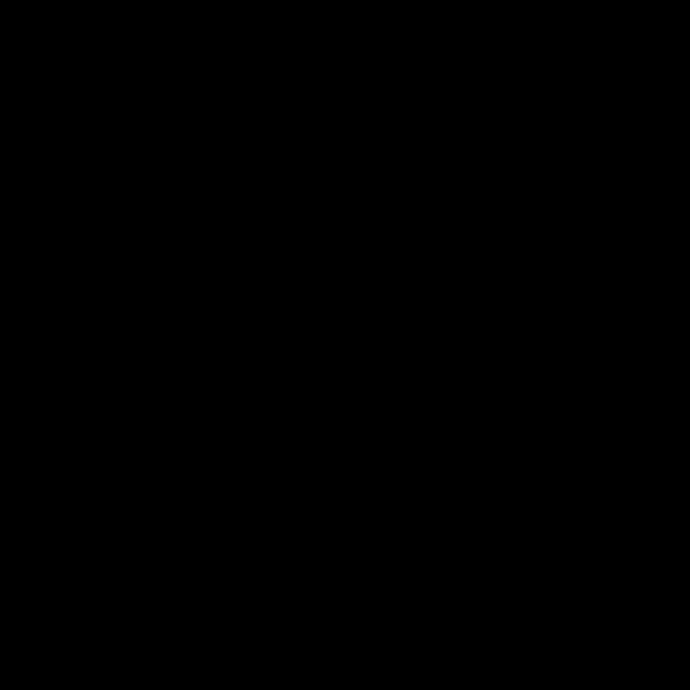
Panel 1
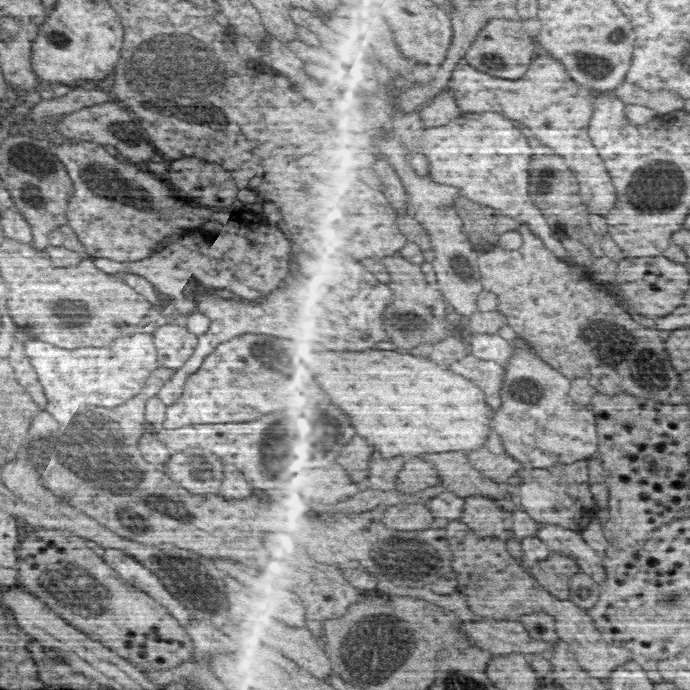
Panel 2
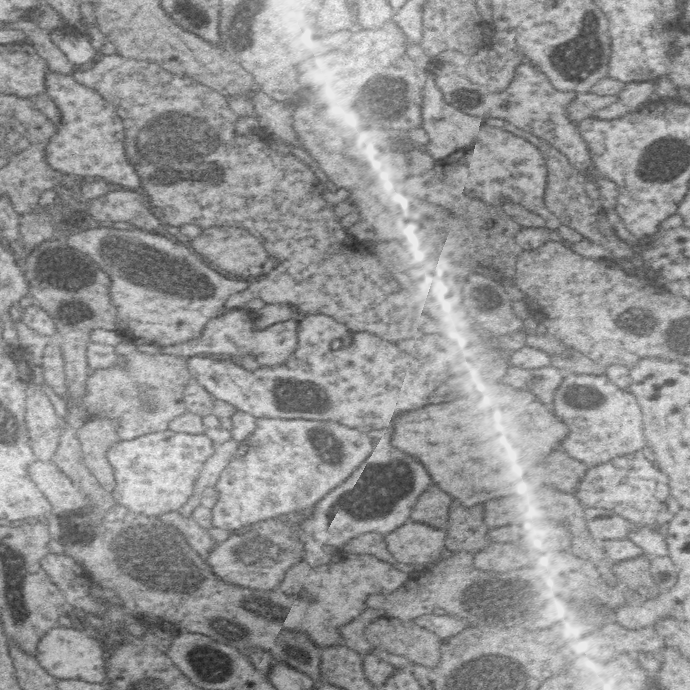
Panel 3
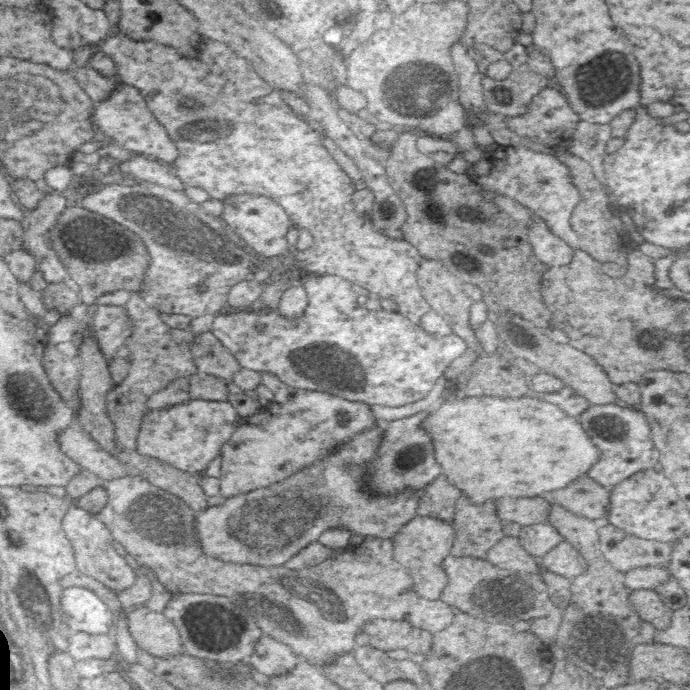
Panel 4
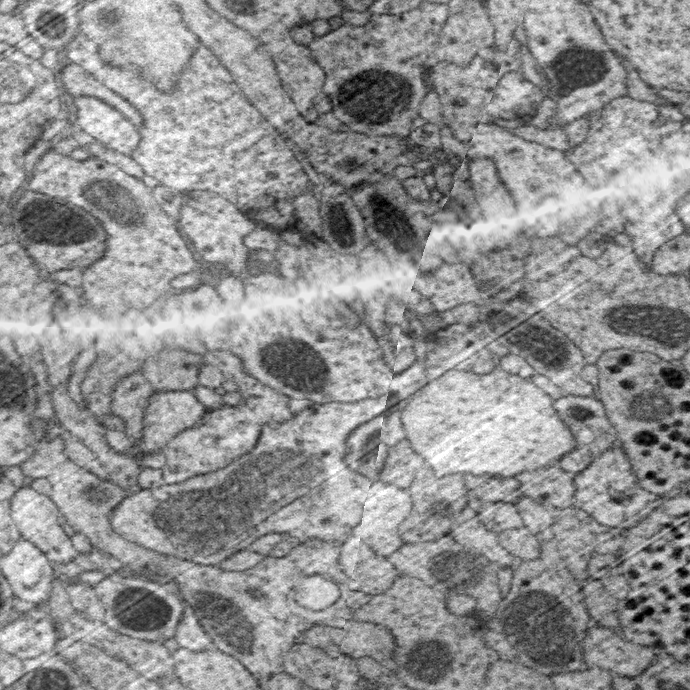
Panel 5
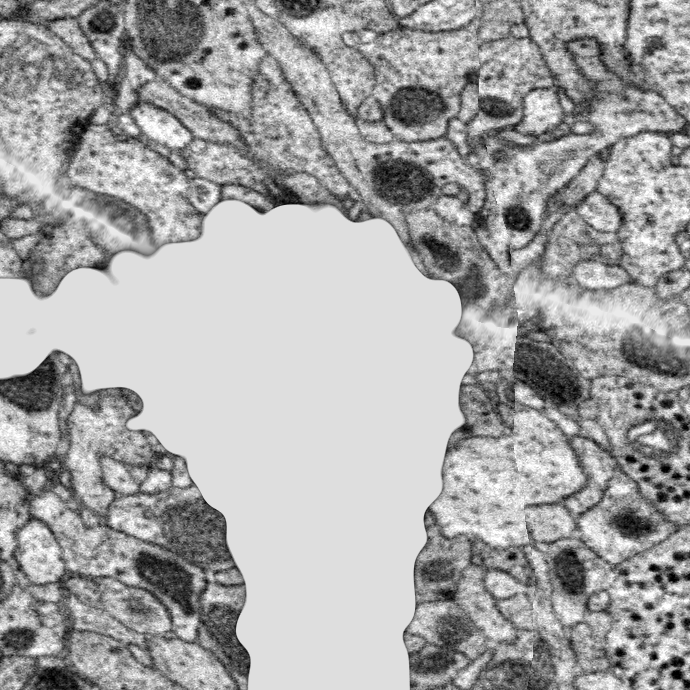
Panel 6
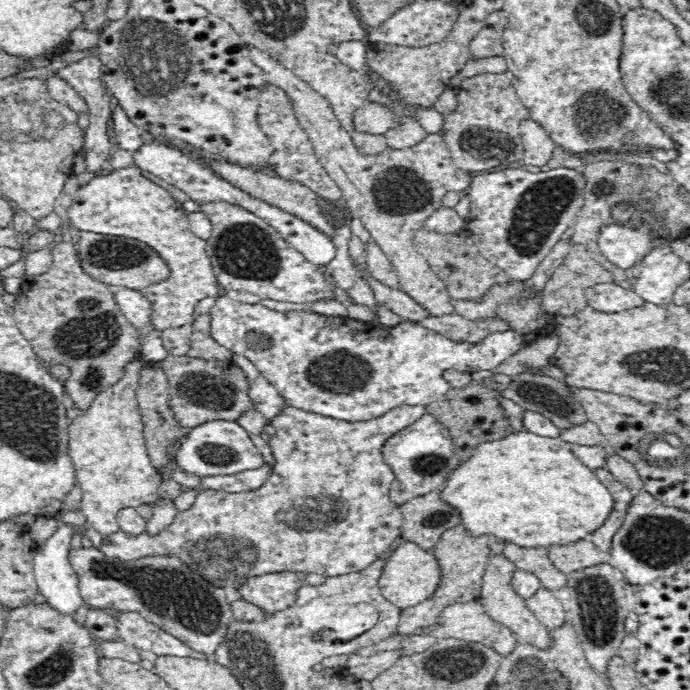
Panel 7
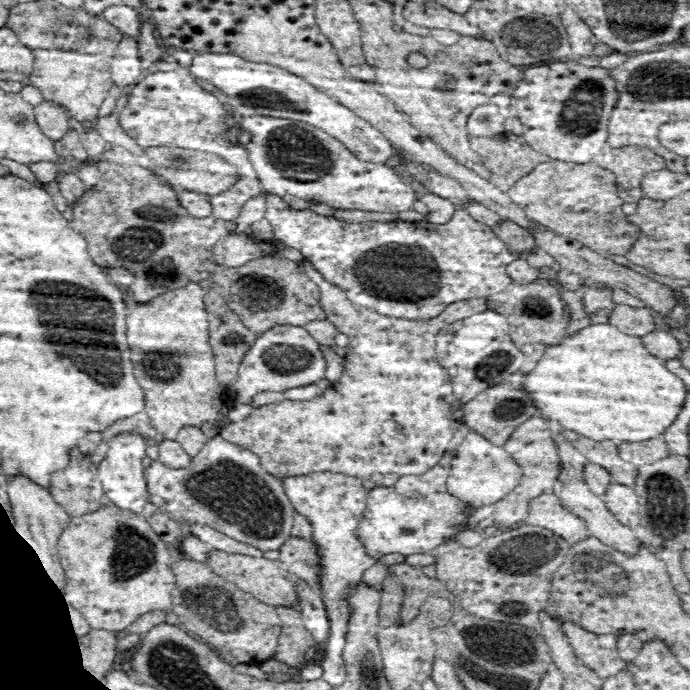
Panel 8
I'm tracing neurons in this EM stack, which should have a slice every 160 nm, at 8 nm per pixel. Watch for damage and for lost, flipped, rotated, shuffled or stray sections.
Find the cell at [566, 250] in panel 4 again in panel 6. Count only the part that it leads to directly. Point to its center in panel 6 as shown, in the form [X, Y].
[513, 194]

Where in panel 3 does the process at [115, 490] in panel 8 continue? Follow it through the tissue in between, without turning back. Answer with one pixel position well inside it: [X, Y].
[68, 654]

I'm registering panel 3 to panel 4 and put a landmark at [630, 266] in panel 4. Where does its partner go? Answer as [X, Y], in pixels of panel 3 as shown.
[612, 244]

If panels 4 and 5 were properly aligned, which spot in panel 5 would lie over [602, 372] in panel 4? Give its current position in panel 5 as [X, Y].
[567, 355]

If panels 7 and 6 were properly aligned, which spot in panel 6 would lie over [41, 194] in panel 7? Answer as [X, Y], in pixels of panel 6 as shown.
[47, 151]

